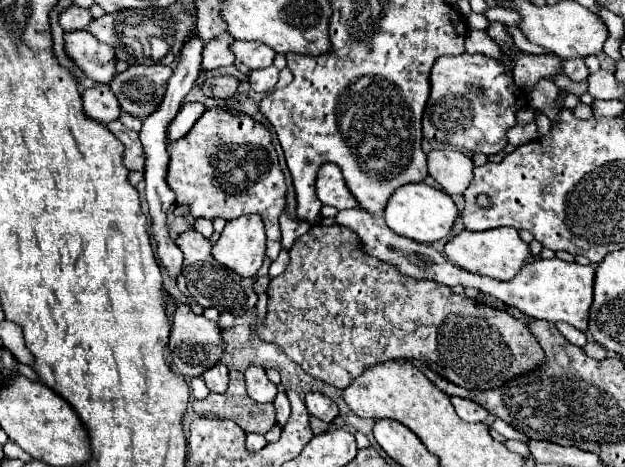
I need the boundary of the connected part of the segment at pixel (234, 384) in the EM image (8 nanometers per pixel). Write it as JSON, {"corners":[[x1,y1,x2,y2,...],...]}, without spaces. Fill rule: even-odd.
{"corners":[[230,372,230,386,224,394,210,392,204,400,196,400,192,408,204,418,228,418,244,432,264,434,276,424,273,403,254,402,244,388,244,374]]}

